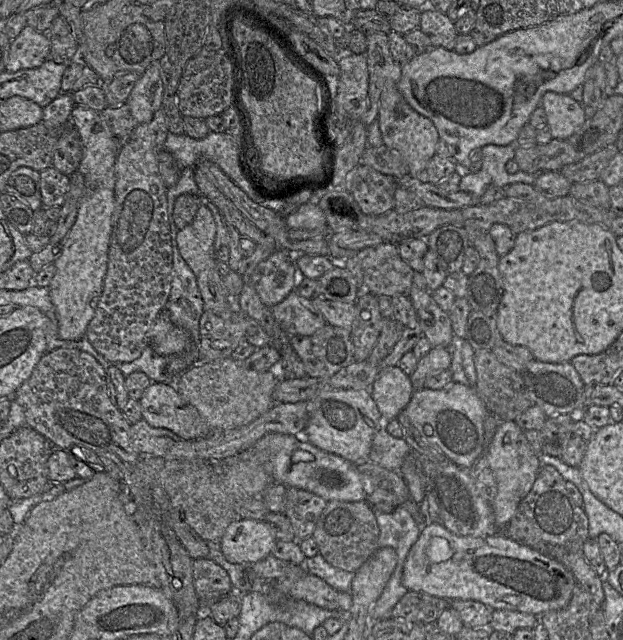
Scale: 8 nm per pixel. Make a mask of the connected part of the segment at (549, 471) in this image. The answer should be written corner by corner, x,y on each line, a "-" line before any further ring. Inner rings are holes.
542,465
531,490
506,526
504,535
538,552
543,552
546,545
560,545
571,553
582,552
583,544
589,538
588,516
567,492
566,481
555,467

